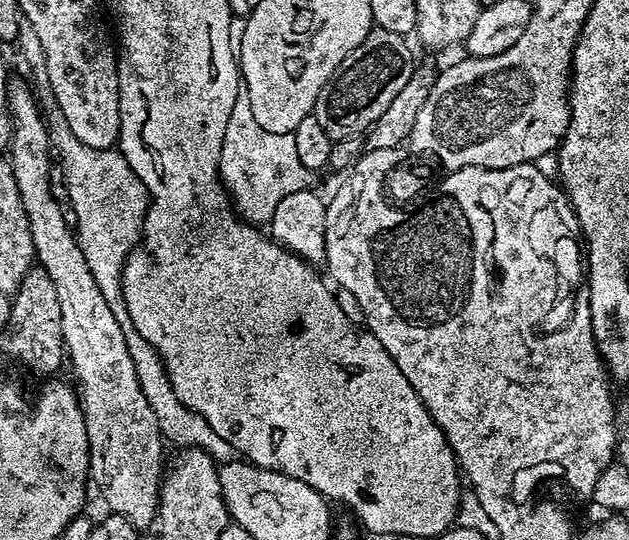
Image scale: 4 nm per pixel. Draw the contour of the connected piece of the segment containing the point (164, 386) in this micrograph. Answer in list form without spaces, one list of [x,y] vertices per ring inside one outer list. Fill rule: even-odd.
[[[51,129],[48,135],[56,151],[57,161],[58,158],[62,161],[62,178],[66,181],[66,194],[70,197],[69,209],[72,211],[72,226],[76,231],[78,247],[80,252],[84,252],[84,260],[88,260],[88,269],[96,280],[96,288],[100,288],[104,300],[110,305],[112,316],[116,316],[122,325],[132,364],[136,364],[140,388],[148,404],[152,404],[152,412],[156,412],[163,439],[167,443],[179,442],[182,448],[199,446],[207,450],[219,464],[239,461],[240,455],[232,448],[232,444],[218,436],[208,420],[189,410],[178,399],[170,377],[166,375],[165,362],[152,348],[152,344],[148,344],[148,340],[136,332],[126,311],[122,299],[122,269],[131,250],[139,245],[138,237],[142,238],[144,234],[142,222],[147,217],[148,205],[146,185],[132,172],[127,155],[114,148],[88,148],[86,144],[80,144],[80,140],[76,140],[70,130],[59,130]]]

